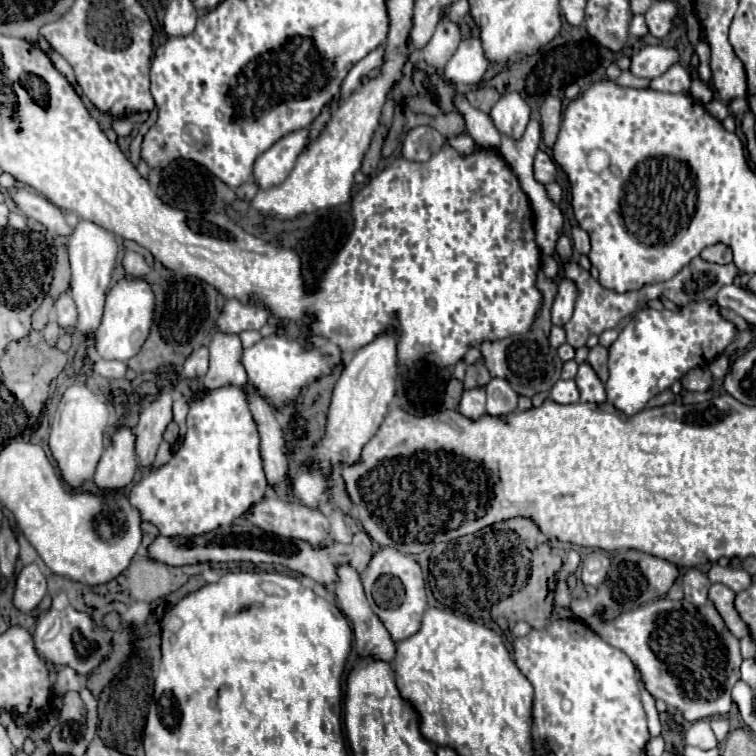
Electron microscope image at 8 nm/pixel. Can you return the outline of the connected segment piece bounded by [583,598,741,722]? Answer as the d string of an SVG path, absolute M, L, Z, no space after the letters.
M659 598L613 620L591 616L583 620L589 630L611 646L623 650L641 674L645 690L677 710L687 722L725 716L733 704L731 688L739 680L739 640L725 628L711 602L693 606Z

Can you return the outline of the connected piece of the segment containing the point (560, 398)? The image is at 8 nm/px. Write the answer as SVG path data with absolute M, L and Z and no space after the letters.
M557 380L551 388L551 398L559 404L573 404L579 402L579 390L575 380Z

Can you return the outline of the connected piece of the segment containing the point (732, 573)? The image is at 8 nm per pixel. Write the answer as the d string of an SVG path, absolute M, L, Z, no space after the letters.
M711 564L711 568L707 570L707 576L711 582L721 582L721 584L729 586L733 592L741 592L741 590L749 588L749 584L751 584L751 576L743 568L735 570L735 568Z

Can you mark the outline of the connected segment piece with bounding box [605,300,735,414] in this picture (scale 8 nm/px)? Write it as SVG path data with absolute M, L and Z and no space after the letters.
M711 300L691 302L689 306L679 308L679 312L655 310L655 308L639 310L619 332L619 338L609 346L609 380L605 384L607 402L611 402L625 414L641 412L653 396L667 390L675 380L683 378L683 374L687 374L691 368L709 364L715 358L715 354L721 354L733 338L735 338L735 324L723 320L719 316L717 302Z

